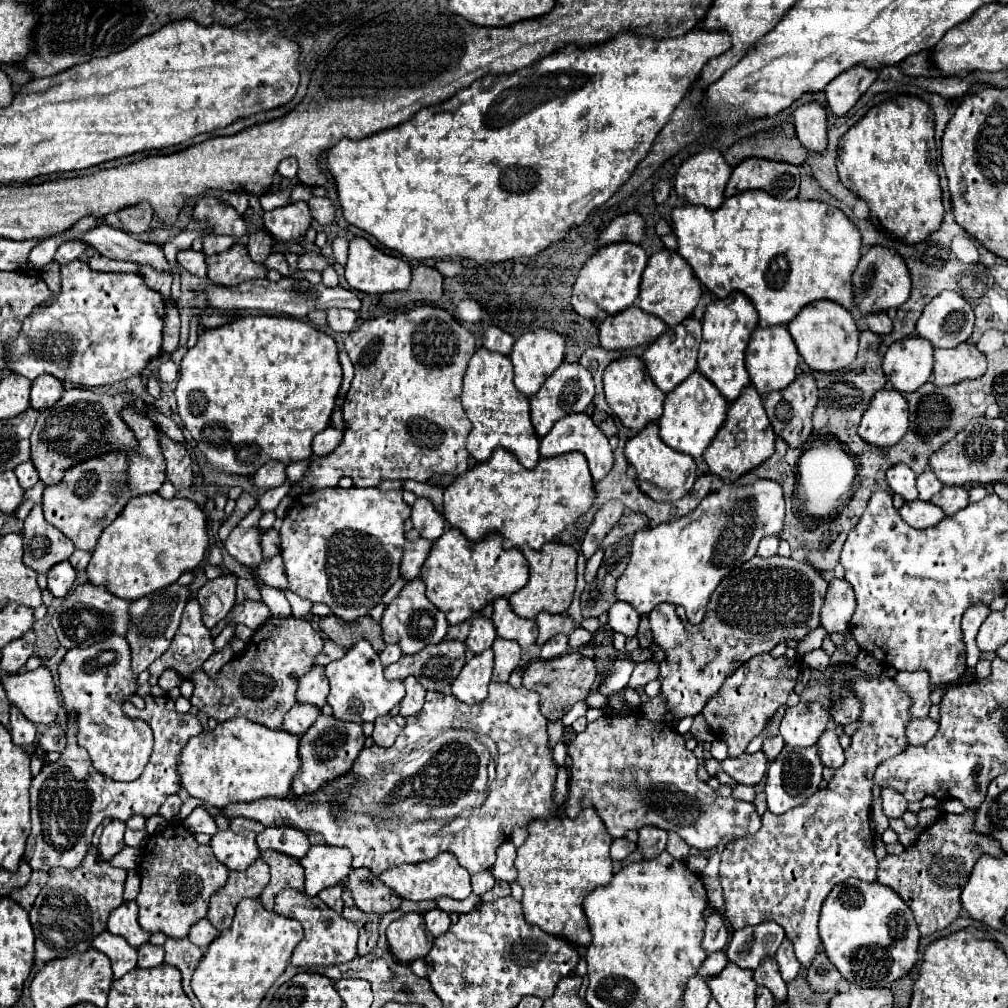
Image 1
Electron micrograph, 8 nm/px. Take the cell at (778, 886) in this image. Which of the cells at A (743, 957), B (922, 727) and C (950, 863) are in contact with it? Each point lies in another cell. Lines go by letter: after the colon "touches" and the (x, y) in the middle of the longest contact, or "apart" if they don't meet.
A: touches (763, 922)
B: touches (904, 733)
C: touches (876, 871)

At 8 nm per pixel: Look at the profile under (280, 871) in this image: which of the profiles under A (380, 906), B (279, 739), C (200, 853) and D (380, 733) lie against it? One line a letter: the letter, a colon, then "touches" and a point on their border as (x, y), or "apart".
A: apart
B: apart
C: apart
D: apart

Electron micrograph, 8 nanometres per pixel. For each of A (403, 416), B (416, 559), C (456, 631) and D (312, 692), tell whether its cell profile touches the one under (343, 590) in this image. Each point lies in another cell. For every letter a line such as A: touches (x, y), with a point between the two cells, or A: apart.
A: touches (320, 488)
B: touches (401, 557)
C: apart
D: apart

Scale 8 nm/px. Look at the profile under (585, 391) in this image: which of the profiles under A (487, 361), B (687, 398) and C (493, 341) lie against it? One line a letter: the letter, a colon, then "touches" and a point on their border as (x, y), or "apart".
A: touches (530, 419)
B: apart
C: apart

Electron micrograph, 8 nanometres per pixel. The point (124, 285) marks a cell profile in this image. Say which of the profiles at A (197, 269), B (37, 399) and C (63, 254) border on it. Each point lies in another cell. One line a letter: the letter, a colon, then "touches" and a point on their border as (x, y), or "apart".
A: apart
B: touches (48, 374)
C: touches (72, 261)

